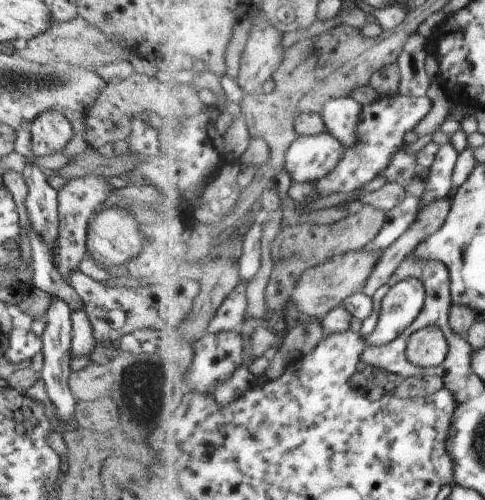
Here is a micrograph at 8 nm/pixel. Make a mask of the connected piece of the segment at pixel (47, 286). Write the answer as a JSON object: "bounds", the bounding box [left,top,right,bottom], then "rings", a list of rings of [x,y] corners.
{"bounds":[28,226,82,311],"rings":[[[29,226],[28,239],[30,245],[31,267],[33,268],[31,279],[36,288],[48,293],[50,296],[58,295],[67,302],[70,311],[82,309],[80,299],[76,296],[72,287],[62,280],[58,271],[52,264],[49,248],[31,232]]]}

